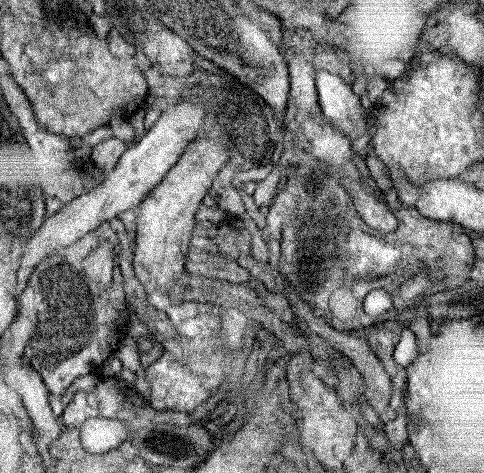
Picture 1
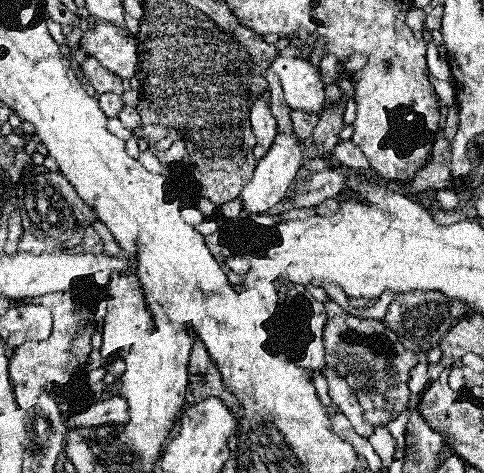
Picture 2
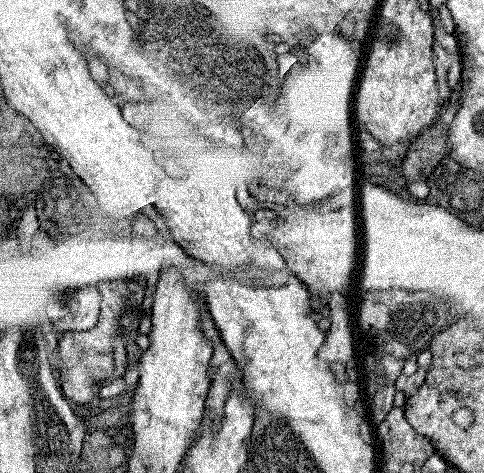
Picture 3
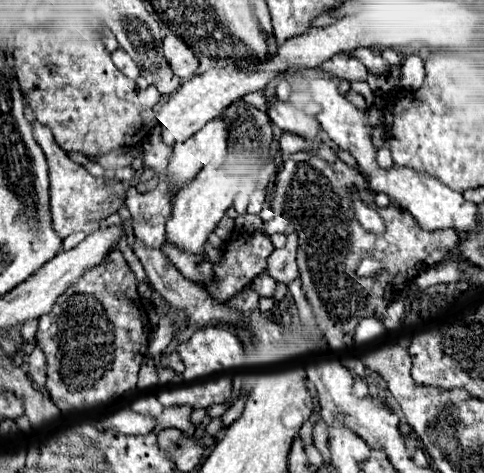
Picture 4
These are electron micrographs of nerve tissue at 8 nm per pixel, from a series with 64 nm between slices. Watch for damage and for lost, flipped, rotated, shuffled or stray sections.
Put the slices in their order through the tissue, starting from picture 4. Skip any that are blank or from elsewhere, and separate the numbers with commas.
4, 1, 2, 3

